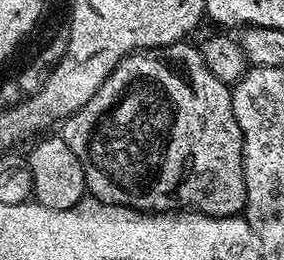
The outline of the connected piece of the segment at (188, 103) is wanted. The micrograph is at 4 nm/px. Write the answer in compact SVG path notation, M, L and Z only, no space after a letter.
M191 42L166 44L163 48L146 48L144 52L134 52L132 56L126 56L105 78L105 82L81 106L73 115L67 117L61 124L61 135L77 154L81 166L85 170L87 179L87 191L94 199L106 204L120 204L126 208L136 208L139 212L200 212L206 216L237 216L246 209L247 195L245 194L245 174L243 173L243 135L241 126L237 126L237 118L233 114L233 102L231 101L231 88L205 66L202 51L195 48Z

